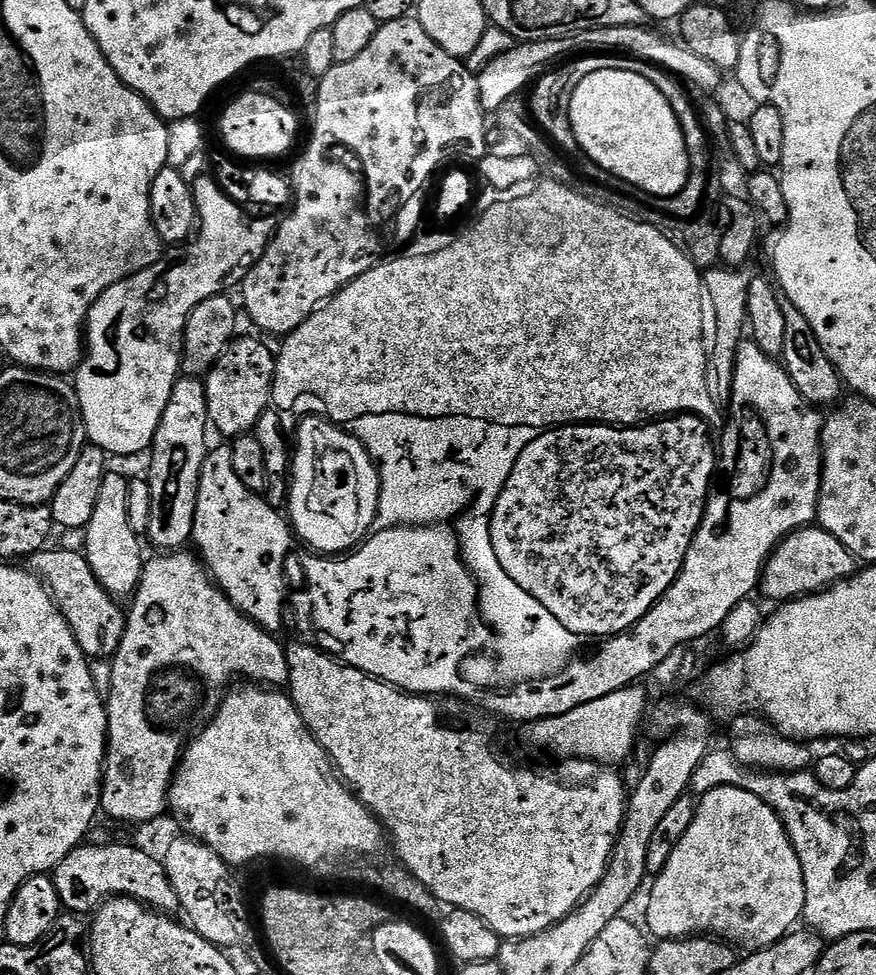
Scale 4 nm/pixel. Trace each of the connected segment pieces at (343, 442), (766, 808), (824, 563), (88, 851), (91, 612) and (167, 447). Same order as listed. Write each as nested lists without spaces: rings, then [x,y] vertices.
[[[318,414],[301,422],[294,442],[288,495],[290,494],[289,517],[295,533],[303,543],[318,550],[336,553],[354,545],[362,536],[364,528],[368,527],[368,520],[372,518],[372,504],[376,503],[377,470],[372,466],[373,460],[368,449],[348,431]]]
[[[715,788],[699,797],[694,822],[690,822],[690,830],[686,830],[686,834],[682,834],[682,842],[678,842],[678,846],[674,846],[674,854],[670,854],[670,862],[666,862],[666,866],[661,872],[655,873],[653,880],[656,881],[653,882],[652,893],[648,896],[648,924],[646,923],[646,928],[653,937],[656,935],[657,941],[683,940],[707,934],[709,937],[719,938],[737,949],[744,948],[745,953],[757,952],[763,948],[769,948],[774,942],[789,935],[801,923],[808,906],[806,886],[802,878],[802,862],[798,862],[798,854],[790,842],[784,824],[780,821],[780,815],[769,804],[762,802],[762,798],[741,788]]]
[[[805,526],[785,536],[776,545],[771,556],[764,564],[764,573],[760,576],[759,591],[764,591],[768,600],[787,602],[796,600],[799,596],[809,596],[812,592],[820,592],[831,584],[856,575],[858,561],[834,534],[819,526]]]
[[[85,842],[55,868],[51,877],[61,905],[72,914],[95,913],[104,901],[114,896],[128,896],[165,914],[175,913],[180,906],[163,863],[132,844]]]
[[[57,546],[53,552],[41,550],[30,558],[30,568],[35,575],[44,581],[56,607],[63,614],[65,622],[70,626],[78,646],[89,658],[111,658],[116,655],[122,642],[122,634],[126,627],[126,612],[119,608],[117,601],[101,586],[100,580],[90,566],[83,551],[72,552],[69,548]]]
[[[184,376],[177,379],[174,390],[170,394],[170,402],[166,402],[166,410],[162,414],[162,422],[158,422],[156,437],[152,440],[150,457],[146,479],[150,486],[150,522],[146,533],[148,539],[156,550],[180,550],[187,545],[192,538],[194,526],[194,514],[196,513],[196,499],[198,498],[198,486],[200,485],[200,471],[202,462],[210,451],[208,444],[208,403],[206,402],[206,390],[204,380],[195,376]]]

